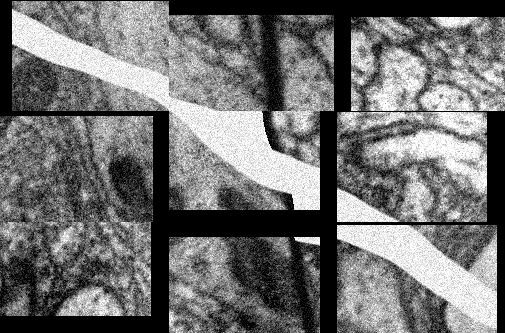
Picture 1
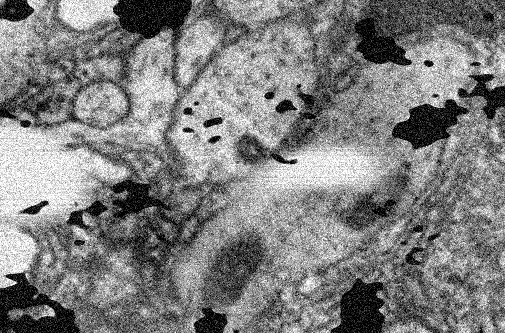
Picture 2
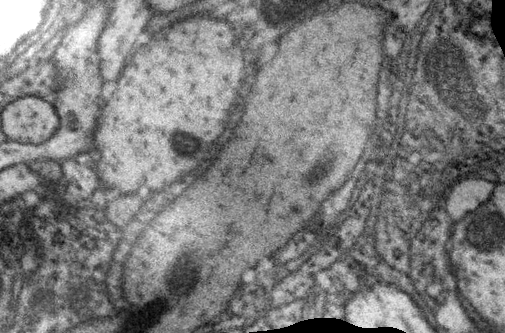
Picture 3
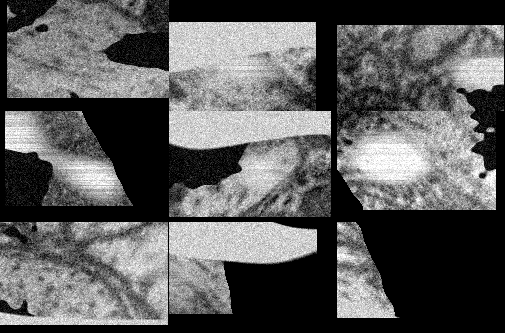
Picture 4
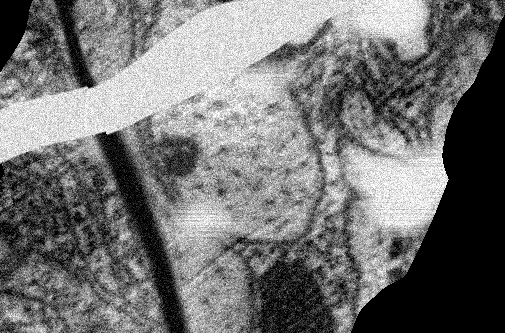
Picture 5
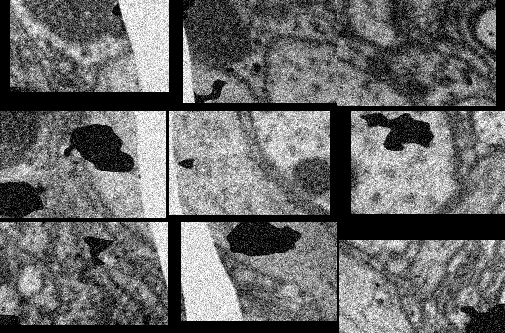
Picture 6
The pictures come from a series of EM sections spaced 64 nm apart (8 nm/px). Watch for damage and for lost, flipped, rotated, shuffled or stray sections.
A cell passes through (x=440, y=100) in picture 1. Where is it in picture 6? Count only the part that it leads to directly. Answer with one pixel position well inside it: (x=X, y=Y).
(x=497, y=120)

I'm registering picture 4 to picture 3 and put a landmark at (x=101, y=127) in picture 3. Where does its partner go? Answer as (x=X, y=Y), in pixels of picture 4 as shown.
(x=10, y=257)

